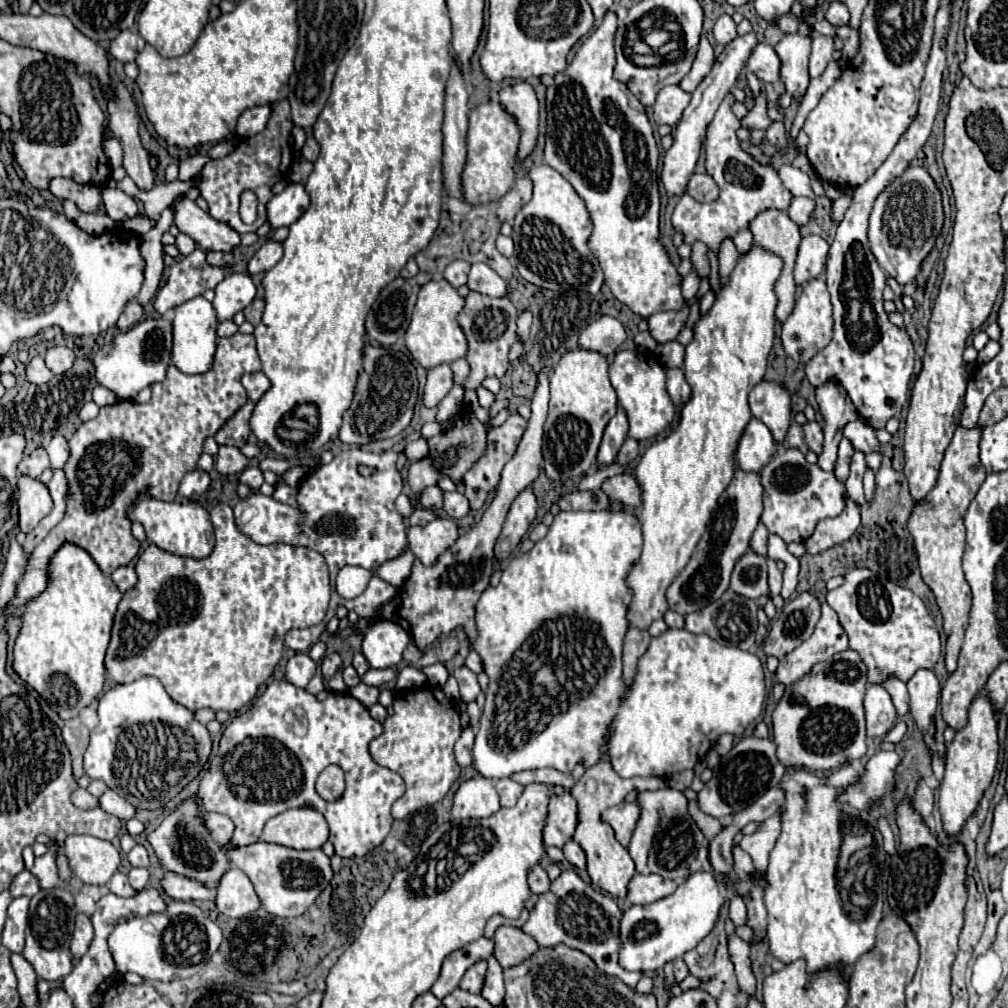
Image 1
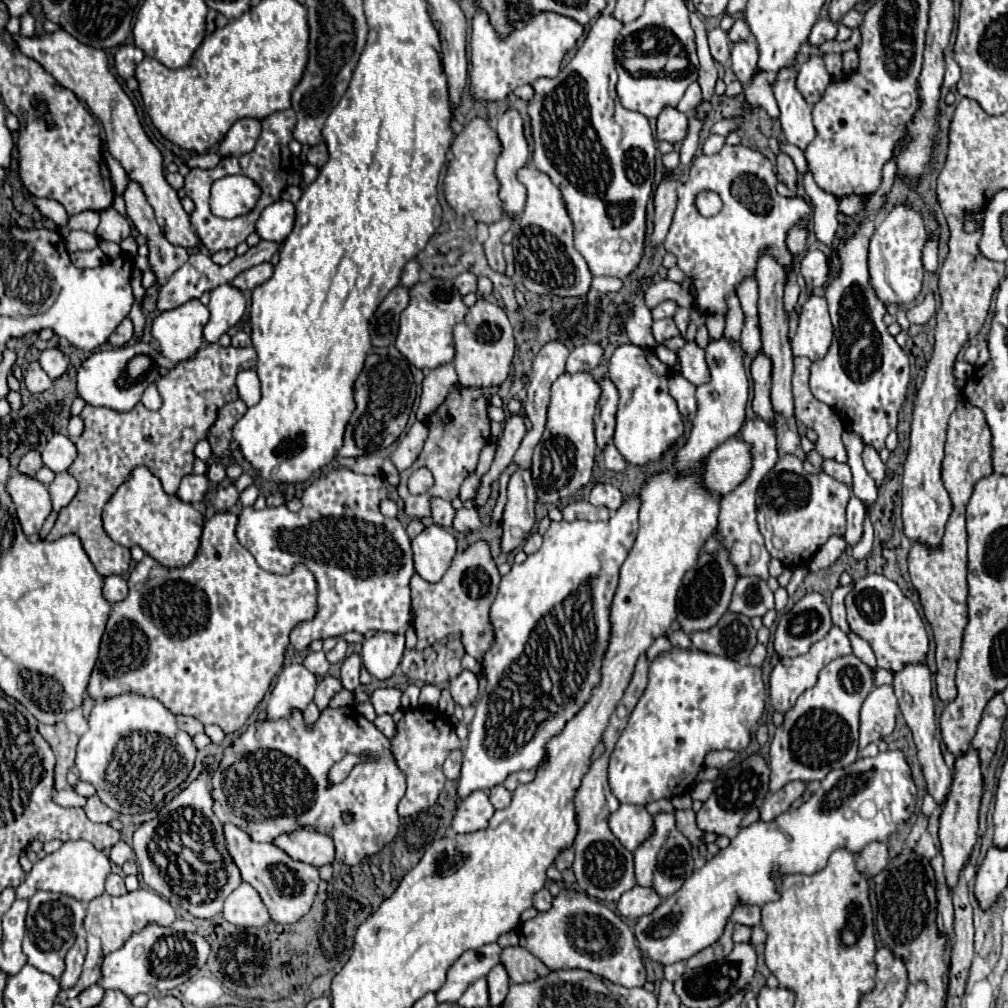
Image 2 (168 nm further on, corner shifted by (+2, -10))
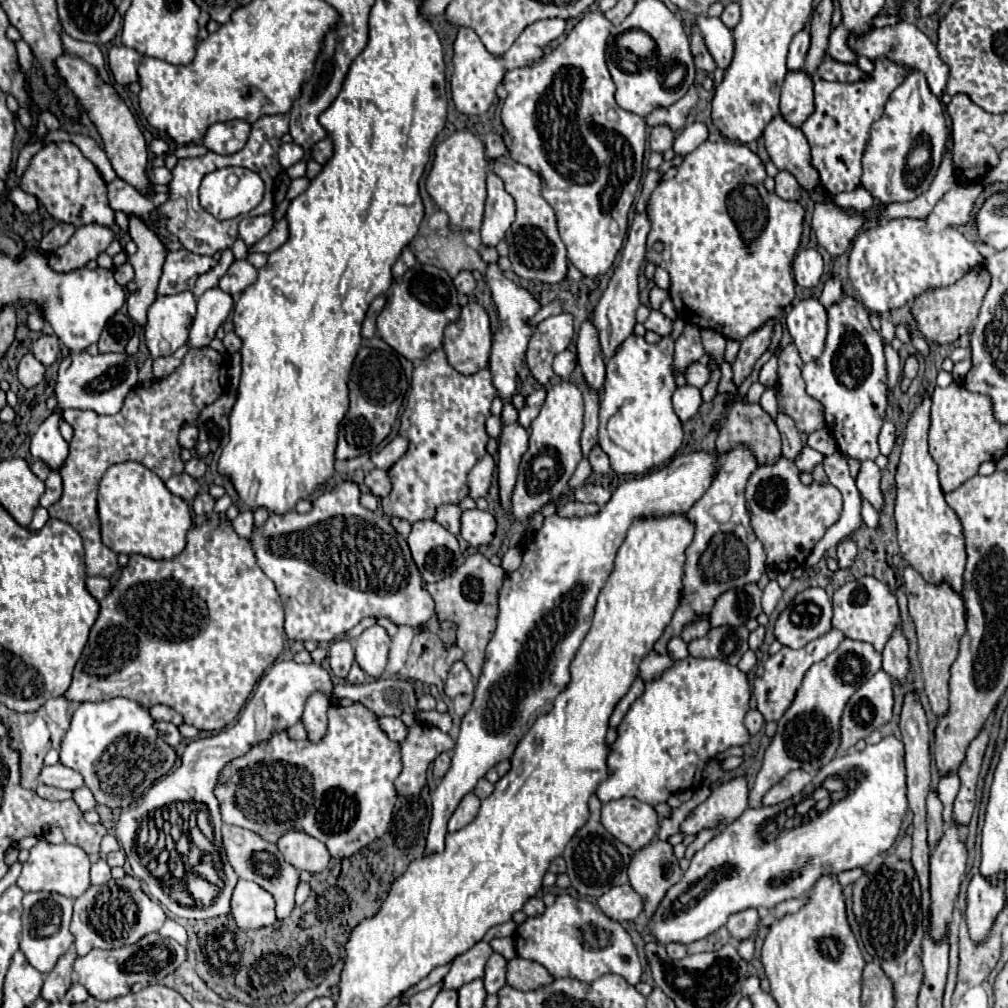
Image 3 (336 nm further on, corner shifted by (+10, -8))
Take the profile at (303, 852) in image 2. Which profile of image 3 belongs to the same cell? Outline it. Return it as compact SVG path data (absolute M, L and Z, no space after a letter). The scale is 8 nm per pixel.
M288 832L276 844L286 862L296 866L298 870L308 870L312 874L318 874L328 866L330 860L328 848L320 840L304 832Z

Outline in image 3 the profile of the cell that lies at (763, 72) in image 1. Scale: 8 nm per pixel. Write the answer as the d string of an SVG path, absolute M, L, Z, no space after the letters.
M698 16L696 24L700 28L700 32L704 34L706 46L712 54L712 58L716 60L716 64L722 70L728 70L728 64L732 64L732 52L734 52L734 44L732 44L732 30L728 30L720 18L708 18L708 16Z

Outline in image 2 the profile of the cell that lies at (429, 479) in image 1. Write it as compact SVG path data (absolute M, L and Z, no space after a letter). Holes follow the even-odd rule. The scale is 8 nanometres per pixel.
M456 384L452 392L446 396L446 400L428 416L428 438L424 444L422 454L418 460L400 474L400 486L398 494L404 502L404 512L410 518L430 518L430 498L438 496L444 500L454 500L458 496L458 490L466 476L470 476L476 470L476 462L480 456L482 446L490 440L490 418L488 418L488 406L490 398L498 394L500 386L488 386L488 388L468 388L462 384ZM426 466L434 474L434 486L426 494L410 494L408 492L408 478L414 470Z

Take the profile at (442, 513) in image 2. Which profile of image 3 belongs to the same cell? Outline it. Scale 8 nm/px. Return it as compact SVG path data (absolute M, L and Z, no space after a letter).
M444 504L436 510L436 522L442 524L444 528L448 528L448 532L458 534L460 532L460 514L462 510L456 504Z

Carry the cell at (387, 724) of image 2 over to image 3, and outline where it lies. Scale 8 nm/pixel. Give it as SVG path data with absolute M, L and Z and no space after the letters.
M380 716L378 718L378 724L382 728L382 732L394 740L394 742L402 742L406 738L406 726L398 720L398 718L392 718L392 716Z

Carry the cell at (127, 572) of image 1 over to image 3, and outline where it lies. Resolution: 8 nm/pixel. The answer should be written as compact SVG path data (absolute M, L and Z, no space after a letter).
M92 576L92 578L86 580L86 588L100 602L110 592L112 586L110 586L110 580L108 578L104 578L104 576Z

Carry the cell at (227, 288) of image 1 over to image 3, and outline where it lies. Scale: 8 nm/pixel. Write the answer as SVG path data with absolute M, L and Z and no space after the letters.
M218 286L206 290L198 298L198 314L192 322L188 344L192 348L208 346L210 340L214 338L216 330L224 324L224 320L232 312L232 308L234 308L234 302L228 292L220 290Z

